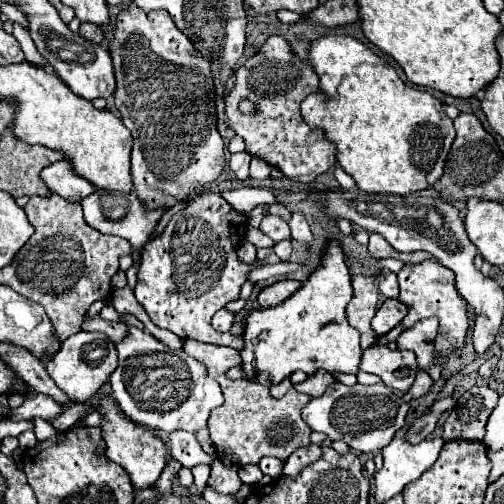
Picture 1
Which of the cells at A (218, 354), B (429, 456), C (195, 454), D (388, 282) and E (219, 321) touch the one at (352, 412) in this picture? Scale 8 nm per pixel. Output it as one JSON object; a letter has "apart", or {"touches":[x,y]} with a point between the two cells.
{"A":{"touches":[302,418]},"B":{"touches":[388,444]},"C":"apart","D":"apart","E":"apart"}

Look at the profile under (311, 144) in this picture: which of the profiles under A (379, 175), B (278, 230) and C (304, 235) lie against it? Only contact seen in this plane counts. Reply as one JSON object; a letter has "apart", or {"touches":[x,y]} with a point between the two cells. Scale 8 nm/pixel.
{"A":{"touches":[306,120]},"B":"apart","C":"apart"}

